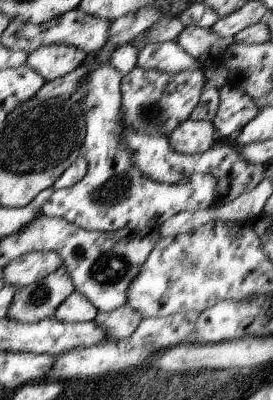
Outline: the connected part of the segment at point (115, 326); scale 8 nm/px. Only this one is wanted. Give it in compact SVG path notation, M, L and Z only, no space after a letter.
M127 303L107 313L97 312L95 319L92 319L95 325L105 329L105 337L115 342L127 339L141 320L141 314Z

